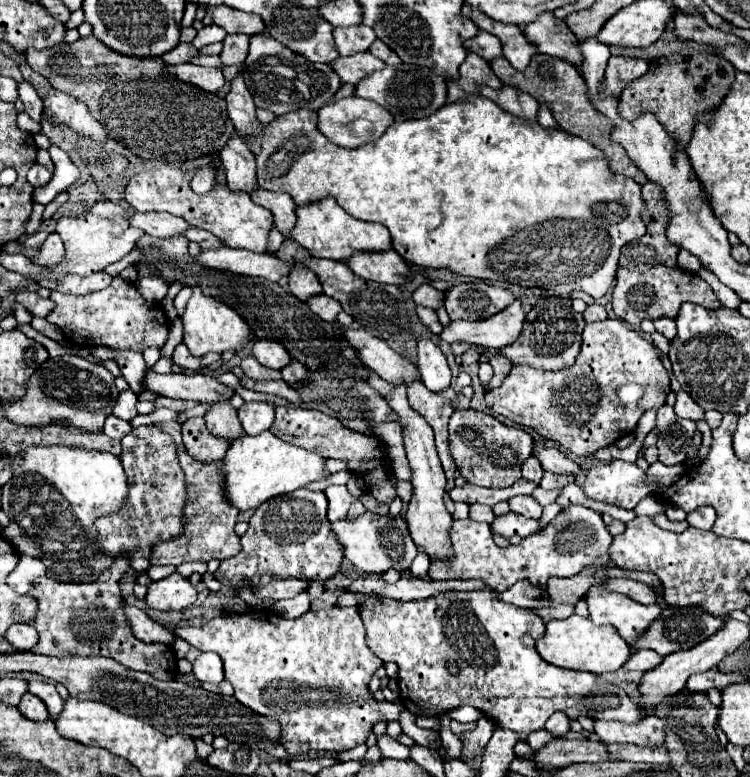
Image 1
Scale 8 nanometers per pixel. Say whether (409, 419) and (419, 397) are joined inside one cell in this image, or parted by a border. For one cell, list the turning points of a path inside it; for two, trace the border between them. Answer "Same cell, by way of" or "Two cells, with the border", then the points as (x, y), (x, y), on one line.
Two cells, with the border (407, 387), (408, 401), (411, 408), (416, 409), (419, 416), (422, 416), (425, 422), (433, 429), (434, 443), (447, 479)

